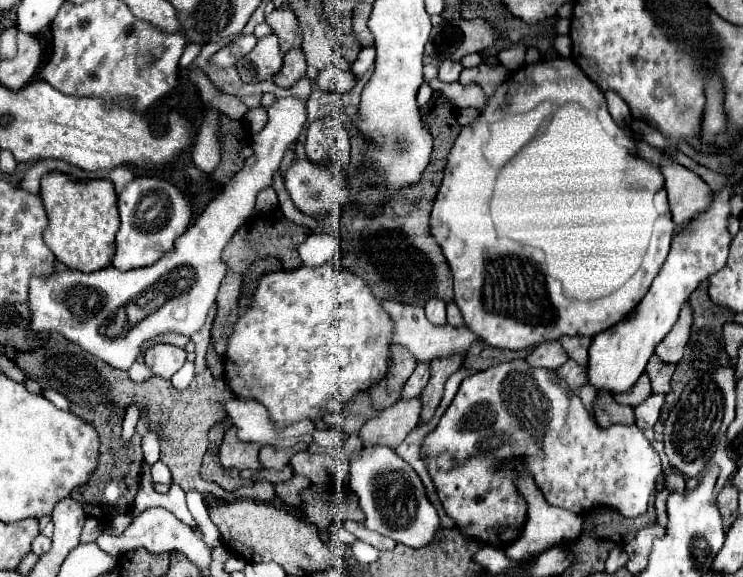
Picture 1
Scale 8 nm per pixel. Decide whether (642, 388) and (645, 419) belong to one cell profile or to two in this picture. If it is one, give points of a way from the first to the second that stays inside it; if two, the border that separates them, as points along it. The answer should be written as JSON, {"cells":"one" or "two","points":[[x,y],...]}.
{"cells":"two","points":[[633,408],[636,407],[639,403],[643,403],[643,401],[645,401],[645,399],[648,399],[649,395],[652,394]]}

